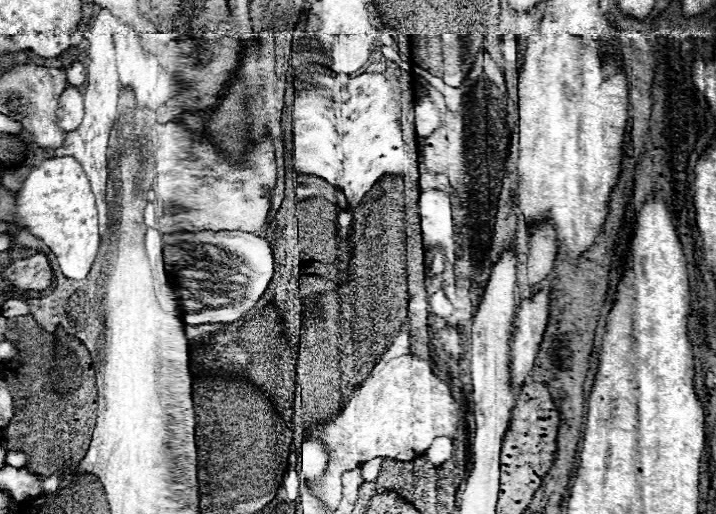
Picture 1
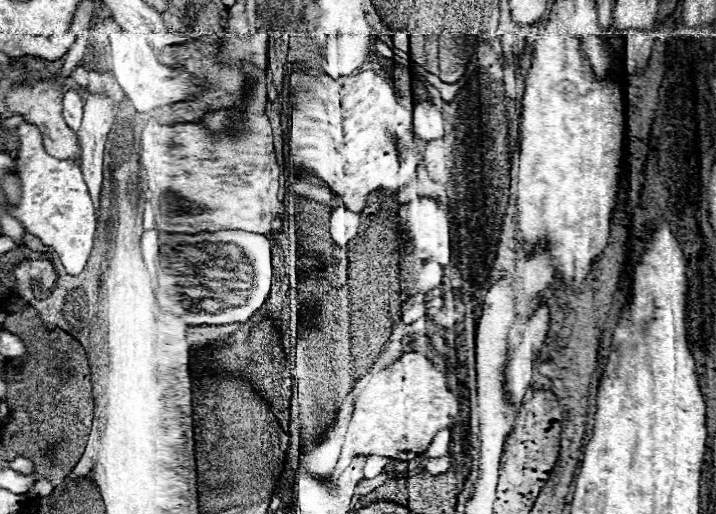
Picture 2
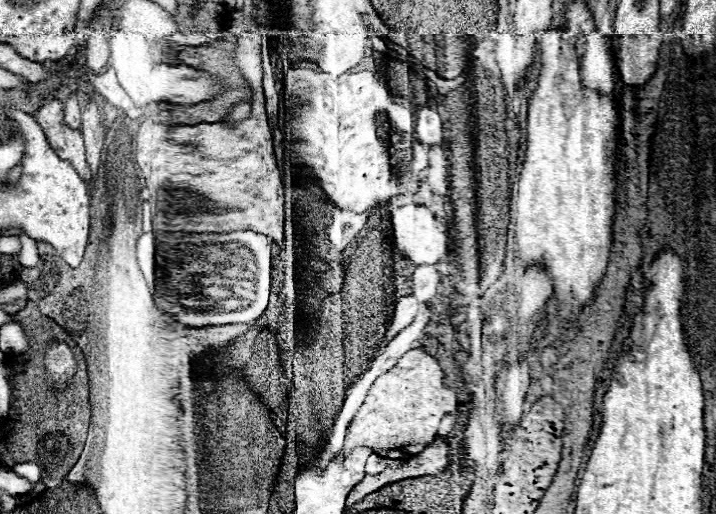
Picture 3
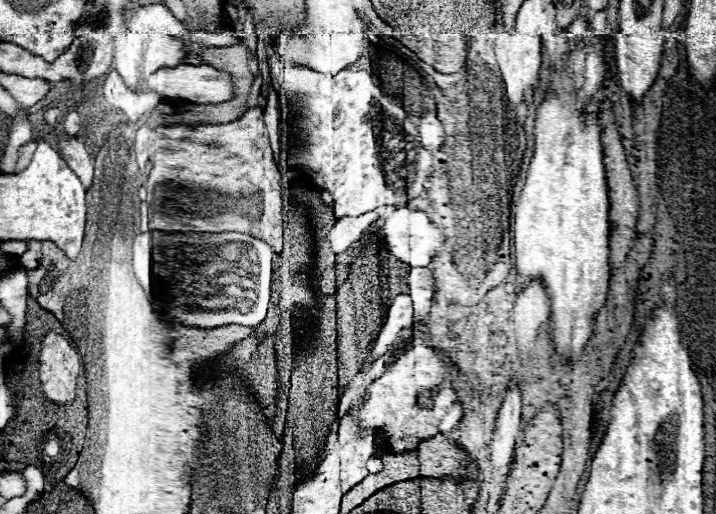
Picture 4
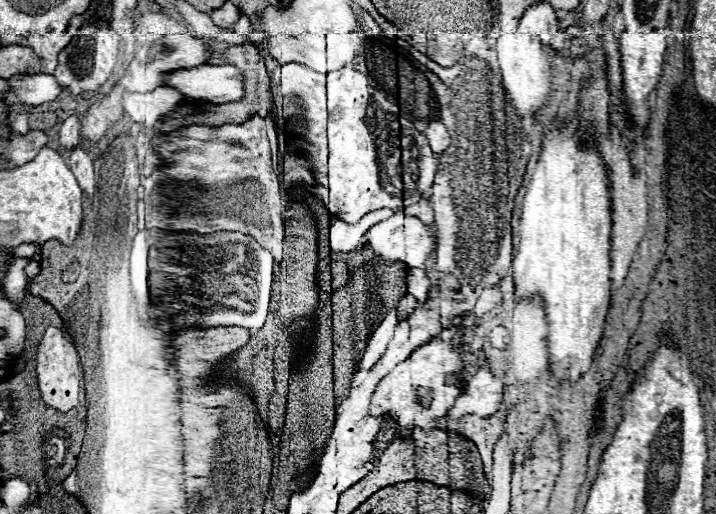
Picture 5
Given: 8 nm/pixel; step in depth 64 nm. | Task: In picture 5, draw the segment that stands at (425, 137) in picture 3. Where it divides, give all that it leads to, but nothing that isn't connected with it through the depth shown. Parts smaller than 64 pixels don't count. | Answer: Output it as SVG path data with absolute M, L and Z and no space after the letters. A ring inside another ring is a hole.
M428 120L428 122L424 124L422 134L426 136L428 146L430 146L432 152L436 152L436 154L444 152L444 150L448 148L448 144L450 144L450 134L448 134L446 126L444 126L440 120Z

